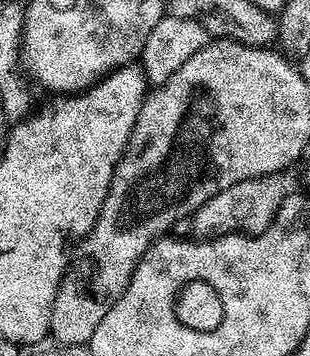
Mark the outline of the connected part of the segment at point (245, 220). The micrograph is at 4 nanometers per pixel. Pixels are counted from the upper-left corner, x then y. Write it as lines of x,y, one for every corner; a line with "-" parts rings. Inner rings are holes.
271,172
258,178
246,178
207,200
197,212
192,213
194,233
200,238
215,238
229,234
243,233
257,236
270,226
278,214
282,202
290,194
287,175
284,172

